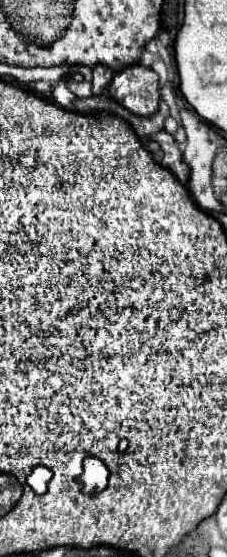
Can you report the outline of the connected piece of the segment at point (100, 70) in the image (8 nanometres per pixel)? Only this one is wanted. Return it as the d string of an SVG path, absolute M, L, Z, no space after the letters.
M101 63L95 65L93 67L93 93L101 95L109 87L111 79L113 79L113 69L109 69L107 65L101 65Z

